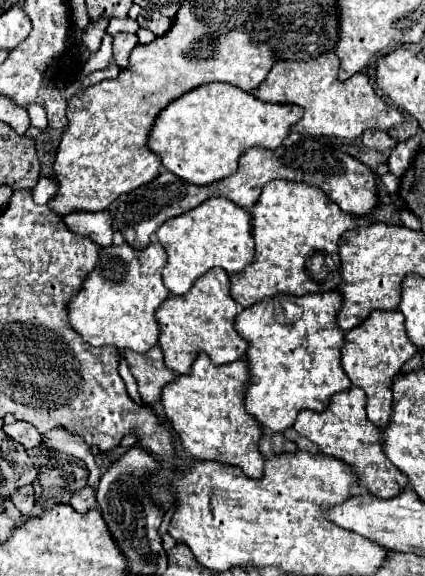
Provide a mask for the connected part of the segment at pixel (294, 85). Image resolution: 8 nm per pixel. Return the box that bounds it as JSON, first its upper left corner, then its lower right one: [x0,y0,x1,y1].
[256,53,404,139]

